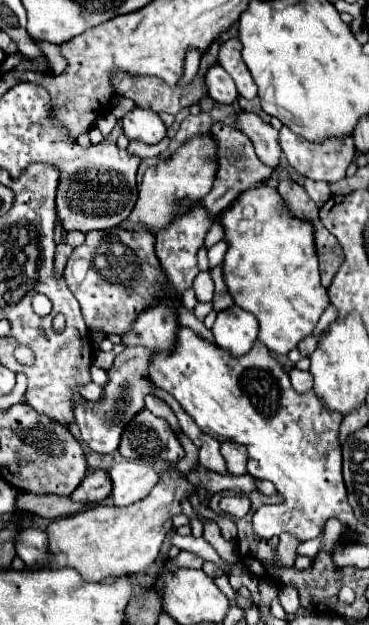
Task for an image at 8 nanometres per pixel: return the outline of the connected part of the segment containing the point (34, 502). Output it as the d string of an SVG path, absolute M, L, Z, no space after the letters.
M19 493L17 511L33 513L33 515L39 515L39 517L45 517L45 519L59 519L59 517L65 517L65 515L79 513L81 503L75 503L69 497L61 497L61 495Z

